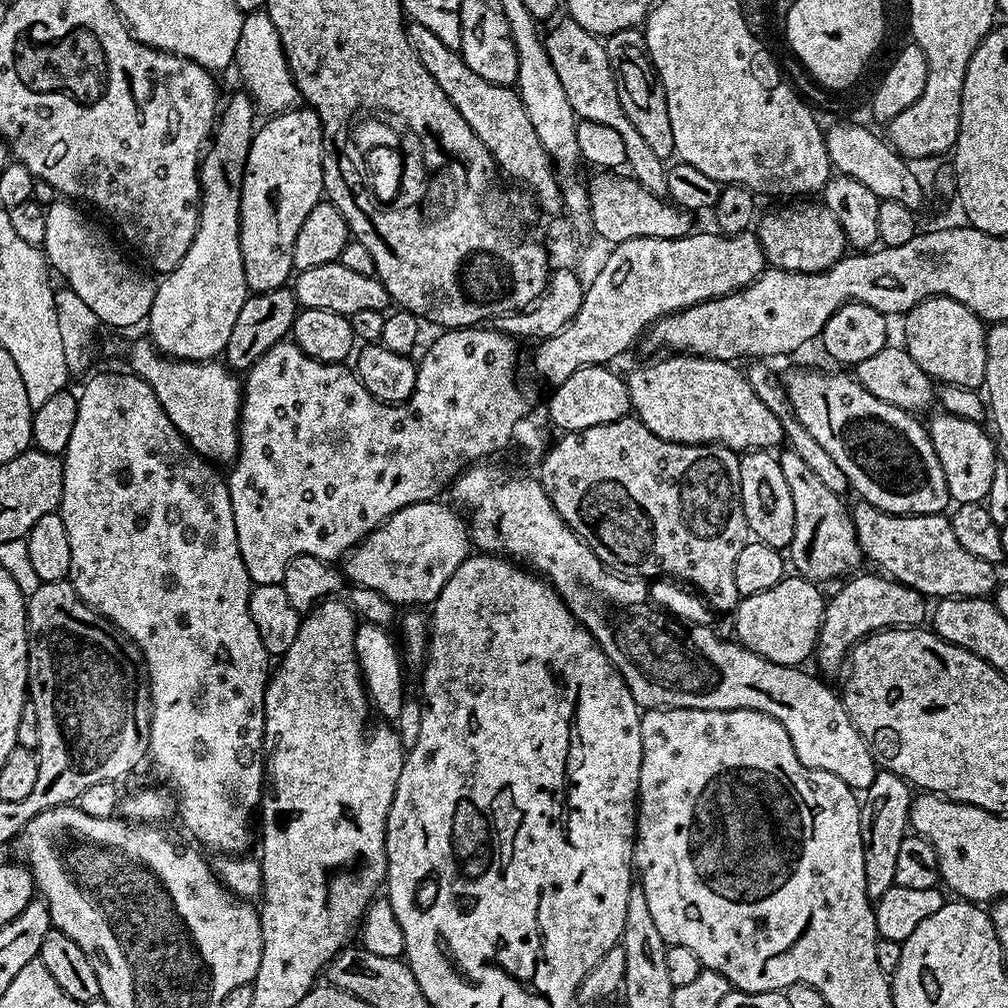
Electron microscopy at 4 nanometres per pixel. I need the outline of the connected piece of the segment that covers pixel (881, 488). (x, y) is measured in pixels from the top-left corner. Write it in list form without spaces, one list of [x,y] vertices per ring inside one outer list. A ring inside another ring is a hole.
[[[796,368],[793,372],[783,373],[782,379],[784,393],[788,395],[798,422],[802,422],[802,426],[810,430],[810,435],[822,445],[822,450],[834,458],[842,474],[846,474],[849,489],[853,493],[856,491],[863,503],[873,504],[884,512],[893,512],[895,516],[935,516],[945,511],[944,507],[950,504],[946,474],[942,474],[927,427],[919,424],[913,413],[890,406],[890,402],[882,402],[882,398],[874,398],[874,394],[851,375],[843,376],[840,372]]]

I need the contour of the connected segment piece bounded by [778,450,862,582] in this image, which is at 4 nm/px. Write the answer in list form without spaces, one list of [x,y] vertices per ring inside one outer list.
[[[784,450],[779,453],[778,459],[794,504],[791,567],[793,564],[796,567],[793,569],[799,575],[813,582],[836,579],[839,581],[841,578],[851,577],[859,569],[856,567],[859,566],[860,560],[862,561],[862,553],[849,505],[846,506],[840,501],[843,500],[841,493],[830,490],[830,486],[826,486],[817,478],[814,470],[810,470],[810,466],[803,458],[798,458],[798,454]]]

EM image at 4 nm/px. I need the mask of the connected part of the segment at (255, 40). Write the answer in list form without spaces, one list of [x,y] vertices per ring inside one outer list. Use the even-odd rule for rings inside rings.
[[[267,11],[247,13],[242,22],[242,34],[238,34],[238,46],[234,61],[235,71],[240,71],[240,80],[244,83],[243,91],[250,94],[250,99],[257,109],[264,114],[287,112],[297,103],[296,84],[288,69],[282,42],[274,22],[270,22]]]

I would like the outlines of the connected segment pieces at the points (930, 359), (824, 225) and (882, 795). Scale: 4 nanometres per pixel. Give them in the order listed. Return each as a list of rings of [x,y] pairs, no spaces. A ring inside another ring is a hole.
[[[931,296],[929,300],[918,302],[918,306],[907,312],[903,320],[903,347],[933,381],[975,389],[983,385],[986,374],[986,324],[966,305],[954,302],[954,298]]]
[[[792,202],[789,208],[776,208],[759,217],[754,228],[754,235],[760,239],[760,245],[764,251],[764,259],[769,265],[784,268],[787,272],[825,272],[846,255],[849,247],[848,240],[844,236],[842,226],[838,226],[838,218],[830,214],[830,210],[823,203],[804,204],[808,202]]]
[[[877,771],[874,782],[863,789],[860,800],[862,862],[866,866],[866,894],[873,902],[880,900],[896,883],[894,870],[898,866],[898,849],[910,832],[913,799],[913,785],[893,772]]]

